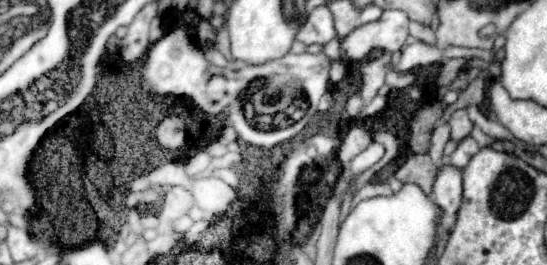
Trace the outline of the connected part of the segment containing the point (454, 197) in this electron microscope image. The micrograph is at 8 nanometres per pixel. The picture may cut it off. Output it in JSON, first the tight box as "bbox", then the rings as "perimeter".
{"bbox":[432,164,462,232],"perimeter":[[[448,164],[438,170],[438,176],[436,176],[434,188],[432,188],[432,198],[444,210],[440,228],[444,232],[450,232],[452,224],[456,222],[456,212],[462,202],[462,176],[460,176],[458,168]]]}

